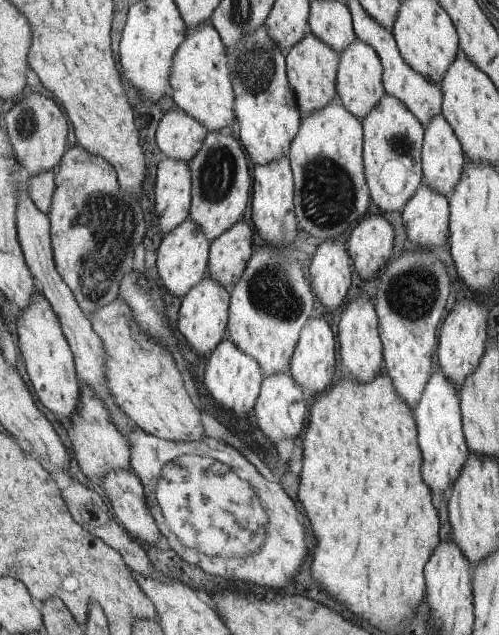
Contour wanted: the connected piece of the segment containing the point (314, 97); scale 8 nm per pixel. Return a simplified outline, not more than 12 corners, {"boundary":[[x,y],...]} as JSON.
{"boundary":[[311,31],[288,53],[302,120],[335,101],[339,55]]}

